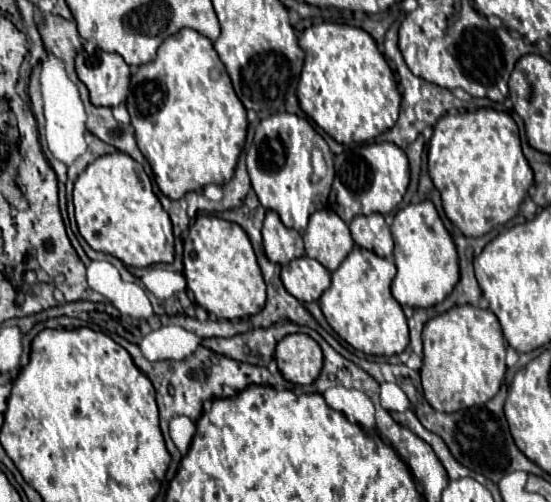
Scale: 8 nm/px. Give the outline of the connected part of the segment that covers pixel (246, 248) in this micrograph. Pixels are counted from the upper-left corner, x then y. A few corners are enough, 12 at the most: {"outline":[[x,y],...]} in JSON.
{"outline":[[200,214],[184,243],[196,303],[256,315],[266,285],[242,227]]}

